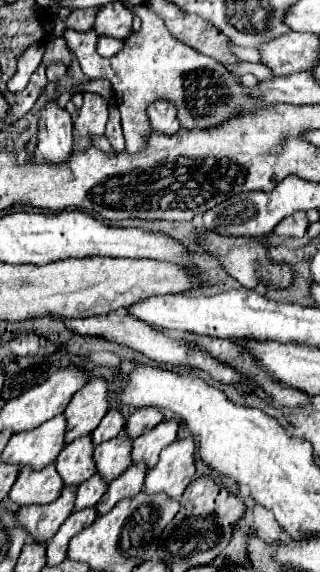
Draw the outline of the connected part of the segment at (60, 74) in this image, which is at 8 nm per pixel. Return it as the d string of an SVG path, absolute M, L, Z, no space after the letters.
M58 62L46 67L47 79L52 80L52 82L58 82L58 80L62 80L66 72L67 68L66 66L62 66L62 62Z

